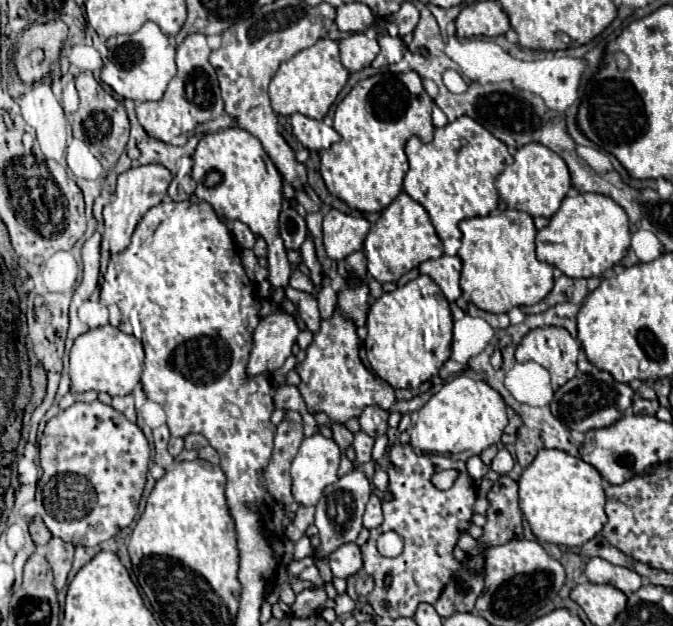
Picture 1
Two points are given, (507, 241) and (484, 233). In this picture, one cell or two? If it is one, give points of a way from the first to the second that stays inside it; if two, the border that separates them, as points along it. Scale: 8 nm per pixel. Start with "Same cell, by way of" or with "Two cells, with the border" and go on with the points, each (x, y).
Same cell, by way of (493, 239)

